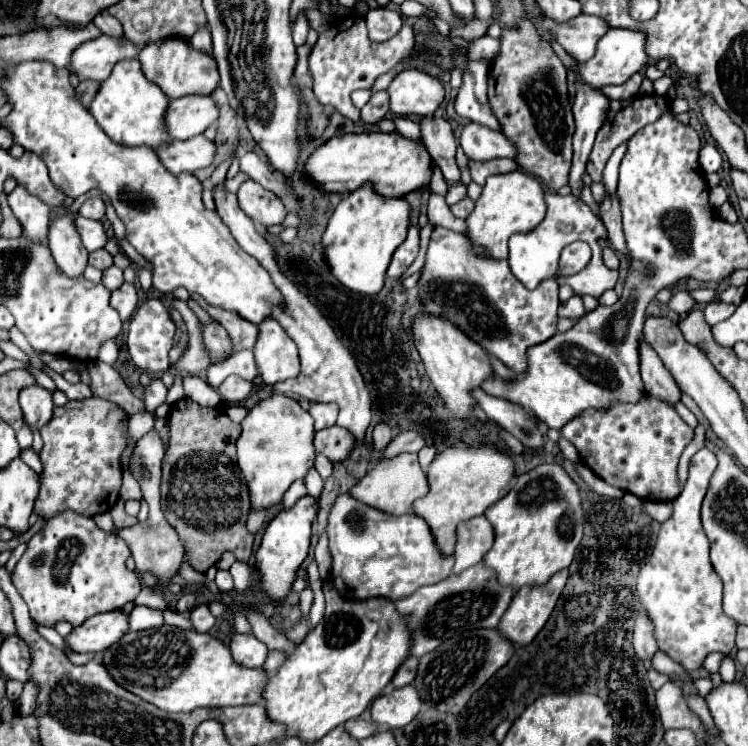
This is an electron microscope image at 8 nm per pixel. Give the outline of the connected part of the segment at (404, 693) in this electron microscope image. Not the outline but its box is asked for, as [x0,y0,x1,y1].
[371,685,421,729]

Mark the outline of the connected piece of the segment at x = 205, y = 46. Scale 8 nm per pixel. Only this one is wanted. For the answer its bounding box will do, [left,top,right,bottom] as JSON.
[189,27,213,55]

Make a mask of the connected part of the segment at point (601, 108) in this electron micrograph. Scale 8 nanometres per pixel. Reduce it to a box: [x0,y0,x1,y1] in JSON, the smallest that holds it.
[569,91,609,197]

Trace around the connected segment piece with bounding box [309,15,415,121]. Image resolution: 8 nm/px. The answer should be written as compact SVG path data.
M341 15L335 17L327 31L319 33L317 43L309 53L309 71L313 75L313 93L321 105L331 105L337 113L351 121L359 121L359 109L351 103L351 91L369 89L373 81L393 71L401 61L409 59L415 49L415 35L409 25L403 25L401 31L387 41L373 43L367 37L367 27L363 15Z

